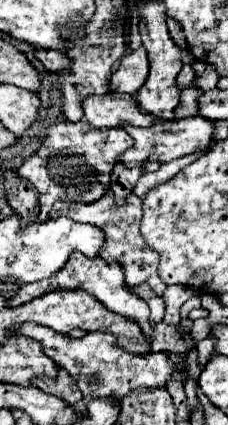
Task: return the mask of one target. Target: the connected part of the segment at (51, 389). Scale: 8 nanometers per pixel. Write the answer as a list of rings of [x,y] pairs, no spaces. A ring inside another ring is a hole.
[[[62,367],[56,379],[32,379],[32,385],[42,391],[48,391],[48,395],[64,399],[66,405],[74,405],[76,401],[80,401],[80,389],[76,387],[76,381]]]

